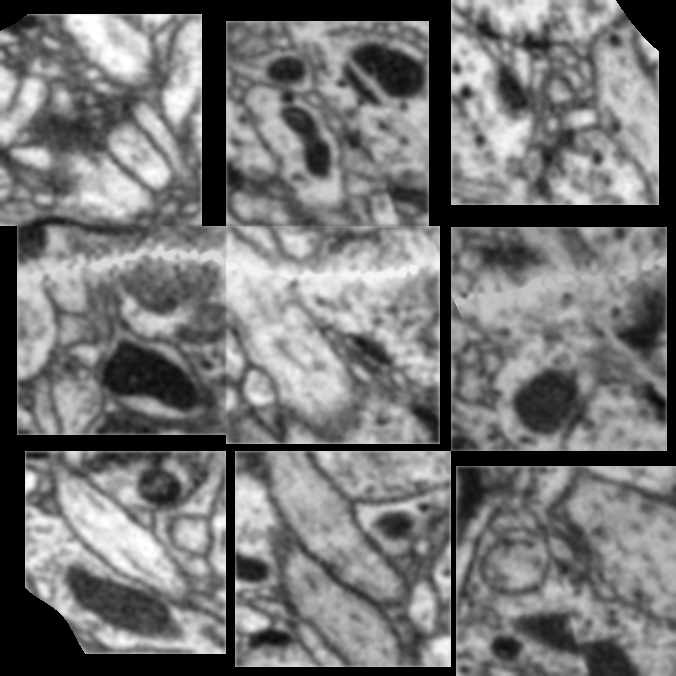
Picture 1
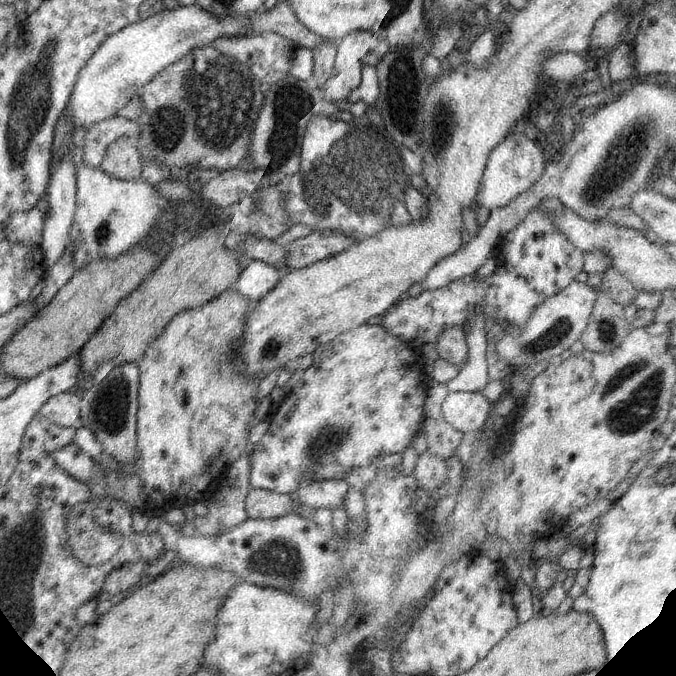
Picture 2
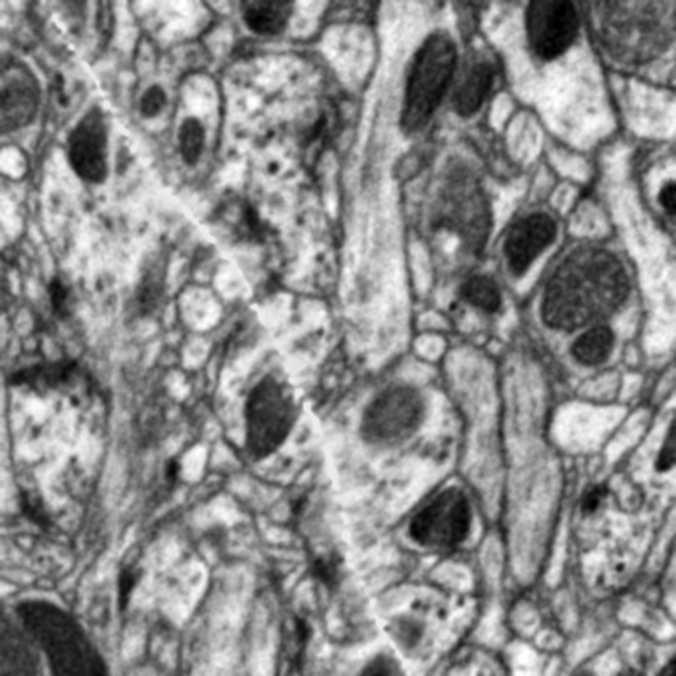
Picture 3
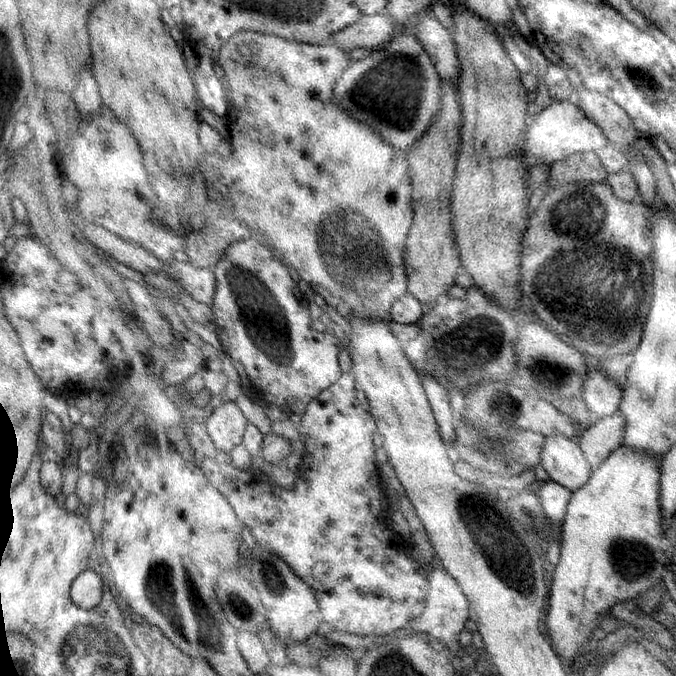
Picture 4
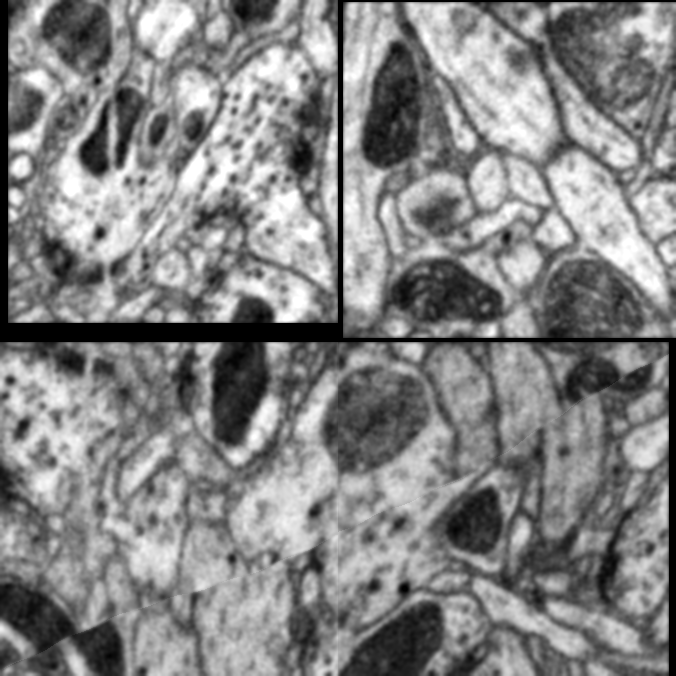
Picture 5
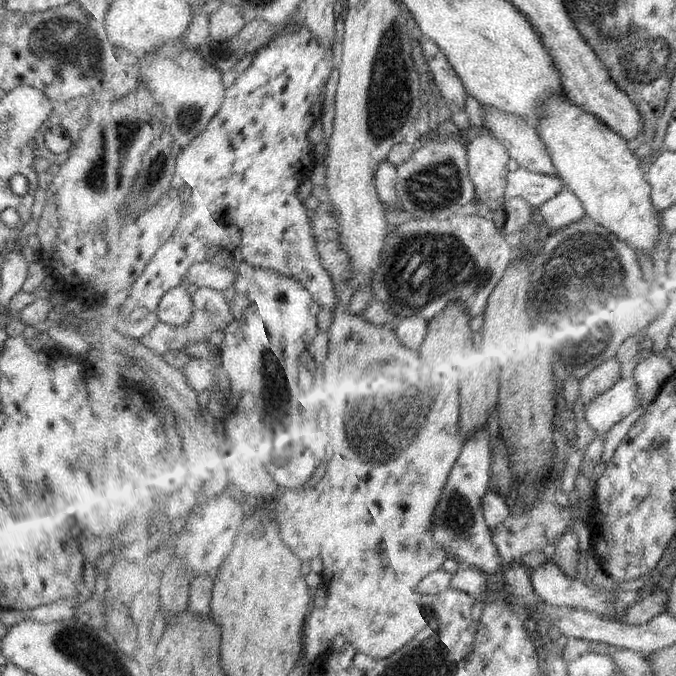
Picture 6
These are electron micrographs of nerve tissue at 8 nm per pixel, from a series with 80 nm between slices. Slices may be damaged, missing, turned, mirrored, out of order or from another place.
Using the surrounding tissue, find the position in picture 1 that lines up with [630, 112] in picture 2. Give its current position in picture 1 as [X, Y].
[76, 25]

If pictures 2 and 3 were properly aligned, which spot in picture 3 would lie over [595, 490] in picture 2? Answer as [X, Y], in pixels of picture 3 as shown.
[52, 227]

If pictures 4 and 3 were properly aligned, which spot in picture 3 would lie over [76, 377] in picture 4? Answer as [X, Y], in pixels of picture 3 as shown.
[44, 387]

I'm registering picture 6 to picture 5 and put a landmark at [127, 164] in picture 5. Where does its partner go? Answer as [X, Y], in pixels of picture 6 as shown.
[128, 193]

